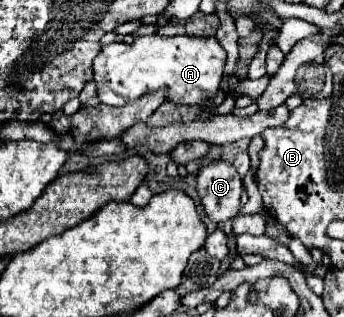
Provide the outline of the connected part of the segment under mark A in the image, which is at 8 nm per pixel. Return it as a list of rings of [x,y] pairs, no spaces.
[[[148,35],[148,37],[136,37],[132,45],[126,43],[110,43],[104,45],[98,57],[94,59],[94,81],[98,87],[98,99],[106,105],[120,107],[126,105],[128,101],[134,101],[136,97],[156,91],[158,87],[168,87],[168,99],[174,103],[188,103],[196,105],[202,103],[204,99],[216,95],[222,73],[224,73],[224,63],[226,63],[226,51],[220,47],[216,37],[168,37],[162,39],[158,35]]]

